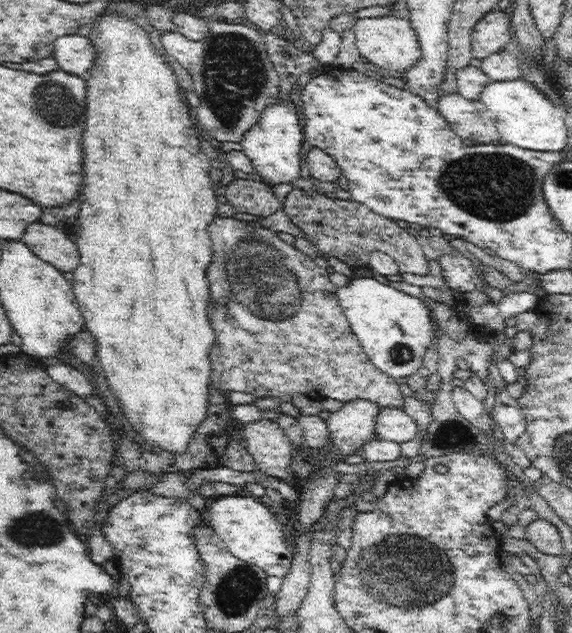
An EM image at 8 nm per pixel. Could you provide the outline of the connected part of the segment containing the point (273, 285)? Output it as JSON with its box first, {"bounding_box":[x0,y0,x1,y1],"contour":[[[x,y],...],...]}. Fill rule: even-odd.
{"bounding_box":[205,177,404,408],"contour":[[[234,177],[224,188],[225,198],[227,198],[231,206],[234,206],[238,210],[241,216],[235,219],[217,216],[208,224],[207,228],[211,241],[212,254],[206,273],[209,295],[205,312],[207,313],[207,319],[209,319],[209,325],[213,330],[214,337],[213,344],[211,344],[211,348],[209,348],[207,352],[207,359],[209,359],[209,376],[211,376],[210,384],[221,388],[221,390],[227,390],[227,392],[247,392],[247,394],[256,396],[257,399],[265,399],[273,396],[273,398],[279,398],[283,403],[294,403],[299,394],[305,394],[305,396],[315,401],[335,399],[345,404],[355,402],[355,400],[366,400],[366,402],[371,402],[379,408],[394,405],[402,407],[404,400],[397,383],[395,383],[395,379],[377,368],[377,366],[371,362],[369,355],[363,350],[363,347],[361,347],[358,337],[353,333],[350,322],[344,315],[344,311],[338,302],[338,297],[336,296],[338,288],[329,280],[329,272],[316,266],[313,259],[305,255],[305,253],[296,250],[294,246],[285,244],[285,242],[277,236],[278,232],[271,231],[250,221],[250,219],[269,216],[270,214],[275,214],[277,210],[282,210],[283,201],[275,197],[275,194],[271,191],[271,186],[266,185],[261,180]]]}

